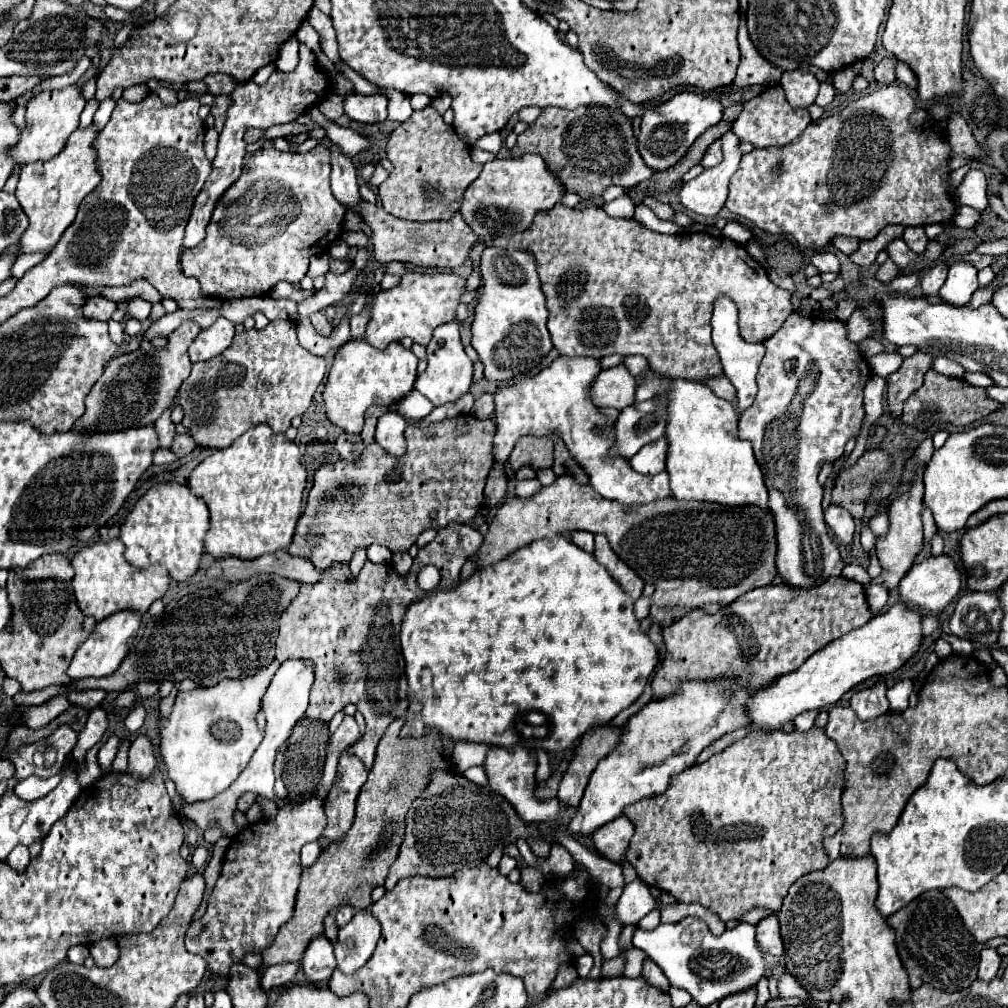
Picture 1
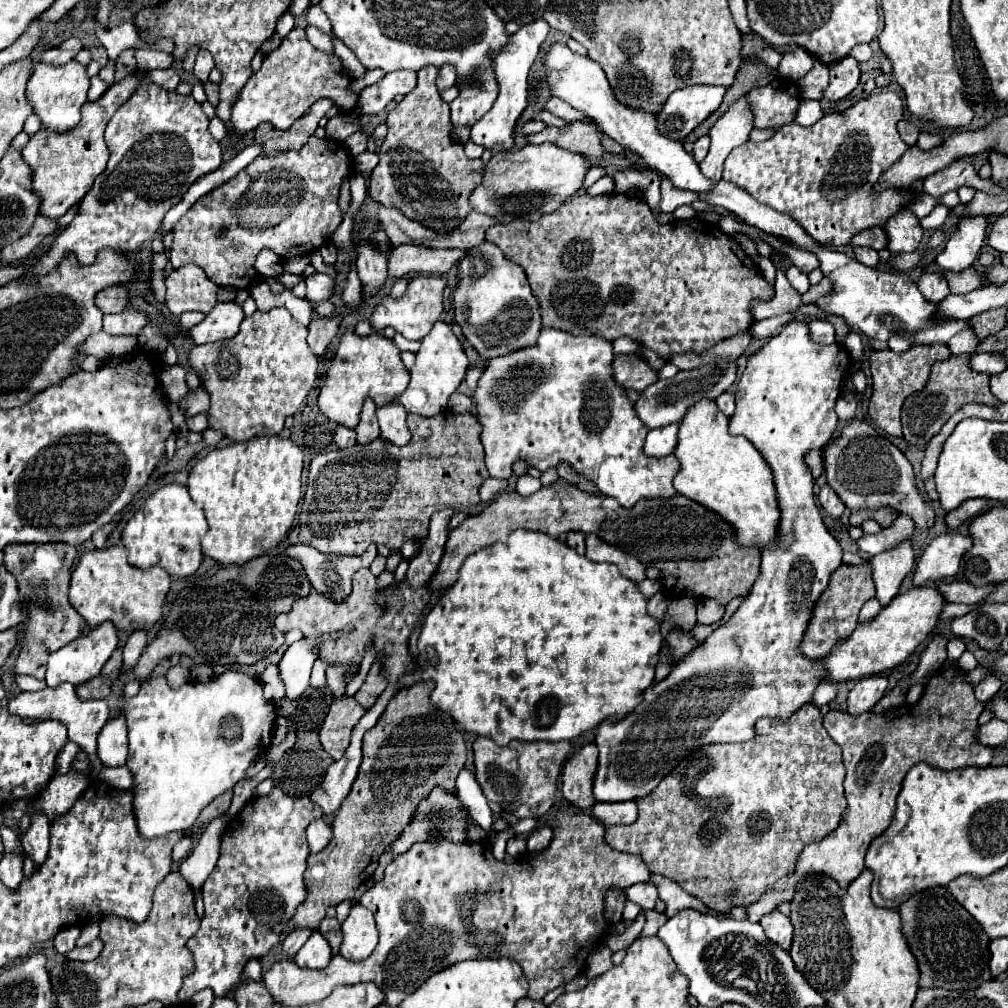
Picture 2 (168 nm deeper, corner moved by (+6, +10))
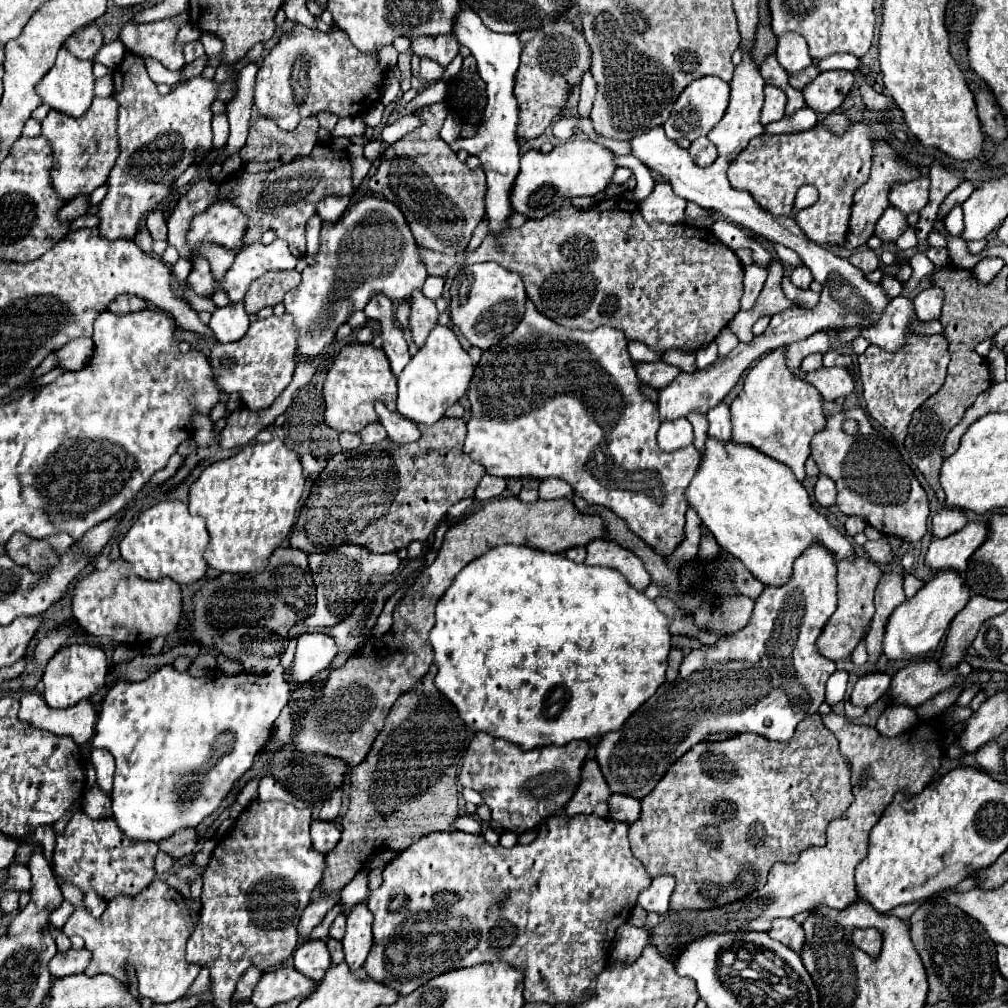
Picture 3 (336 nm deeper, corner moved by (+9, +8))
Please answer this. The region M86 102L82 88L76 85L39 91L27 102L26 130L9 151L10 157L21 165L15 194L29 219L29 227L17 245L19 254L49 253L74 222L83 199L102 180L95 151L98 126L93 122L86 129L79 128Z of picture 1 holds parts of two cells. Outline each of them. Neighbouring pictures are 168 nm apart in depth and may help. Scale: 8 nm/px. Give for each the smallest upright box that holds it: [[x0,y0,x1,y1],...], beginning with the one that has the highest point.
[[9,85,87,166],[15,122,102,254]]

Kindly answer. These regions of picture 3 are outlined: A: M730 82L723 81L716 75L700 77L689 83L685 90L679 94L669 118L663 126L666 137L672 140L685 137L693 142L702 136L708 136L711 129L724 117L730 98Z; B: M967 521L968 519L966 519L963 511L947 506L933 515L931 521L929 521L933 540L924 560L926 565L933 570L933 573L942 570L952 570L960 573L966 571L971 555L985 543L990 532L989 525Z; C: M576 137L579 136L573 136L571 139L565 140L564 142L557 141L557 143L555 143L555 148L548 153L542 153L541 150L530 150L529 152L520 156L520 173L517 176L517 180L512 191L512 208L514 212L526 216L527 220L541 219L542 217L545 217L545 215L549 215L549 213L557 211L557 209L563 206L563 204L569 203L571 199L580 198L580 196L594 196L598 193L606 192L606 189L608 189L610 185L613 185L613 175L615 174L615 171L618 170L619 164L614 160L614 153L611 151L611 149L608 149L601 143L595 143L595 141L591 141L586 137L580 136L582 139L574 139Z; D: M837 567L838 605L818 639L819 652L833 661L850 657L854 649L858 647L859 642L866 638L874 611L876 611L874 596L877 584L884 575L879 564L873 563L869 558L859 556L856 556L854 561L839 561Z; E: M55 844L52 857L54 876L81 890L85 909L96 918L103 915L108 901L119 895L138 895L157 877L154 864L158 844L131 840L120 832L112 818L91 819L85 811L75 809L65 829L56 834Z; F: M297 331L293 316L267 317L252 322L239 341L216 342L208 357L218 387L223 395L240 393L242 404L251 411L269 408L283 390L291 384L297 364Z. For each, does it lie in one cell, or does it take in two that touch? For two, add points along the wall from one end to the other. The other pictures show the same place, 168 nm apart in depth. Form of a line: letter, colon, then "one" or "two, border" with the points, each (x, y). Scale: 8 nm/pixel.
A: one
B: two, border (966, 521), (961, 528), (951, 534), (933, 538)
C: one
D: one
E: two, border (82, 892), (92, 889), (107, 902)
F: one

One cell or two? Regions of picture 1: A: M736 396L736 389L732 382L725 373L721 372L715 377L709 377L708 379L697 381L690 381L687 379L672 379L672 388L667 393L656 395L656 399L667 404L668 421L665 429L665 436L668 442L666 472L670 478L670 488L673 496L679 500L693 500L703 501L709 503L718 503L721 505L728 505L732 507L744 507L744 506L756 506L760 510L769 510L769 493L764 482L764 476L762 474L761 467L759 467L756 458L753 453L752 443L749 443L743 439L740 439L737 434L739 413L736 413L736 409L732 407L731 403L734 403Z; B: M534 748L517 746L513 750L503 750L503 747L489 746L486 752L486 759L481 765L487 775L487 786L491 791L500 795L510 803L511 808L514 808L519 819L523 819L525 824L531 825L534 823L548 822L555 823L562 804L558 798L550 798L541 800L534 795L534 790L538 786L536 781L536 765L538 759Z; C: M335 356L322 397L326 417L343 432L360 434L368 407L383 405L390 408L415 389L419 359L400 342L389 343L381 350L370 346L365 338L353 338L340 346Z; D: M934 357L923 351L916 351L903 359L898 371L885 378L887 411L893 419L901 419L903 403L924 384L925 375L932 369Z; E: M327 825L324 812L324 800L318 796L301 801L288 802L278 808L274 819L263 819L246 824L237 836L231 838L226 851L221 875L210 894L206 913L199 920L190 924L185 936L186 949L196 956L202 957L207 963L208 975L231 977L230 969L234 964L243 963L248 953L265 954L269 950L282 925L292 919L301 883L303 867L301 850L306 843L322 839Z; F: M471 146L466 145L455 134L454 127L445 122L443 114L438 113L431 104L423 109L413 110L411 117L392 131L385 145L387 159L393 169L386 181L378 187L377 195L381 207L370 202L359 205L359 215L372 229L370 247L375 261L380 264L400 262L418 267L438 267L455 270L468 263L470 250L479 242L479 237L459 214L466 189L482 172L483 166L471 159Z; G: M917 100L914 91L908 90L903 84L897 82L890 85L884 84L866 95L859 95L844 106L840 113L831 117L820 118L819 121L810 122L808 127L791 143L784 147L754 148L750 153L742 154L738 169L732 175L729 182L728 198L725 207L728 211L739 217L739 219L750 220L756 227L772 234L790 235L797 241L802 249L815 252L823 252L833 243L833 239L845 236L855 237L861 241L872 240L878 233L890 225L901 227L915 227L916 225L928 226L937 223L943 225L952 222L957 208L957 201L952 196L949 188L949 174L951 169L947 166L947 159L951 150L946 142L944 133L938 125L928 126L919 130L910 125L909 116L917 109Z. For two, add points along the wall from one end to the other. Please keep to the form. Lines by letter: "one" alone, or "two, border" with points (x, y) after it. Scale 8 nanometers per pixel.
A: two, border (698, 382), (705, 384), (717, 396), (731, 402)
B: one
C: one
D: one
E: one
F: two, border (381, 207), (395, 216), (415, 221), (440, 221), (452, 218), (458, 214)
G: one

